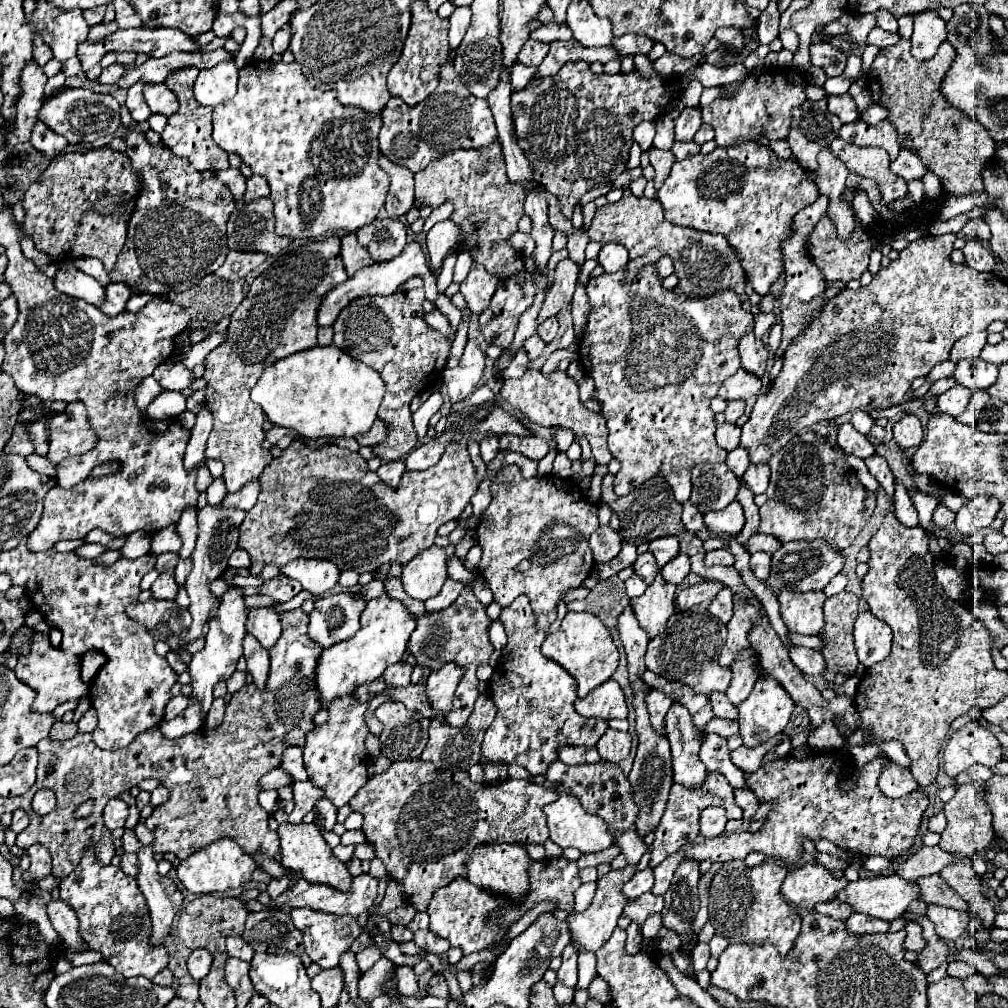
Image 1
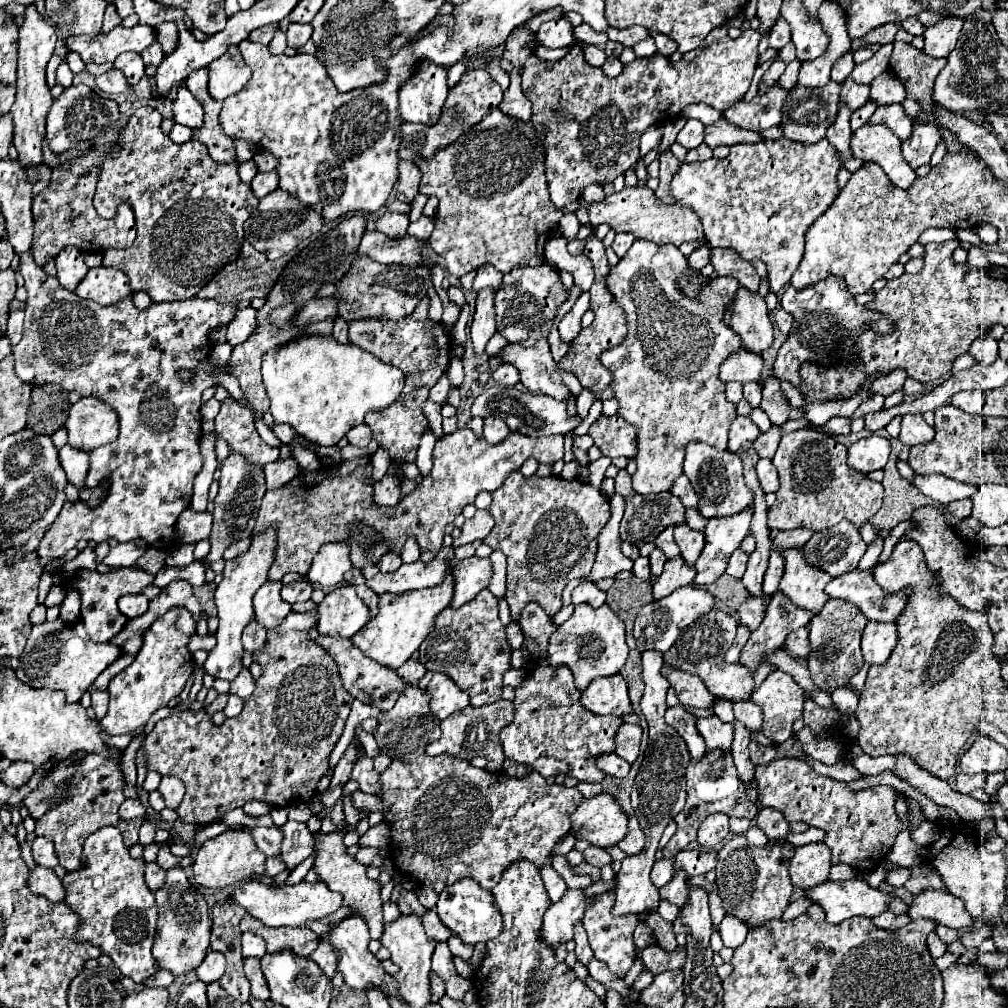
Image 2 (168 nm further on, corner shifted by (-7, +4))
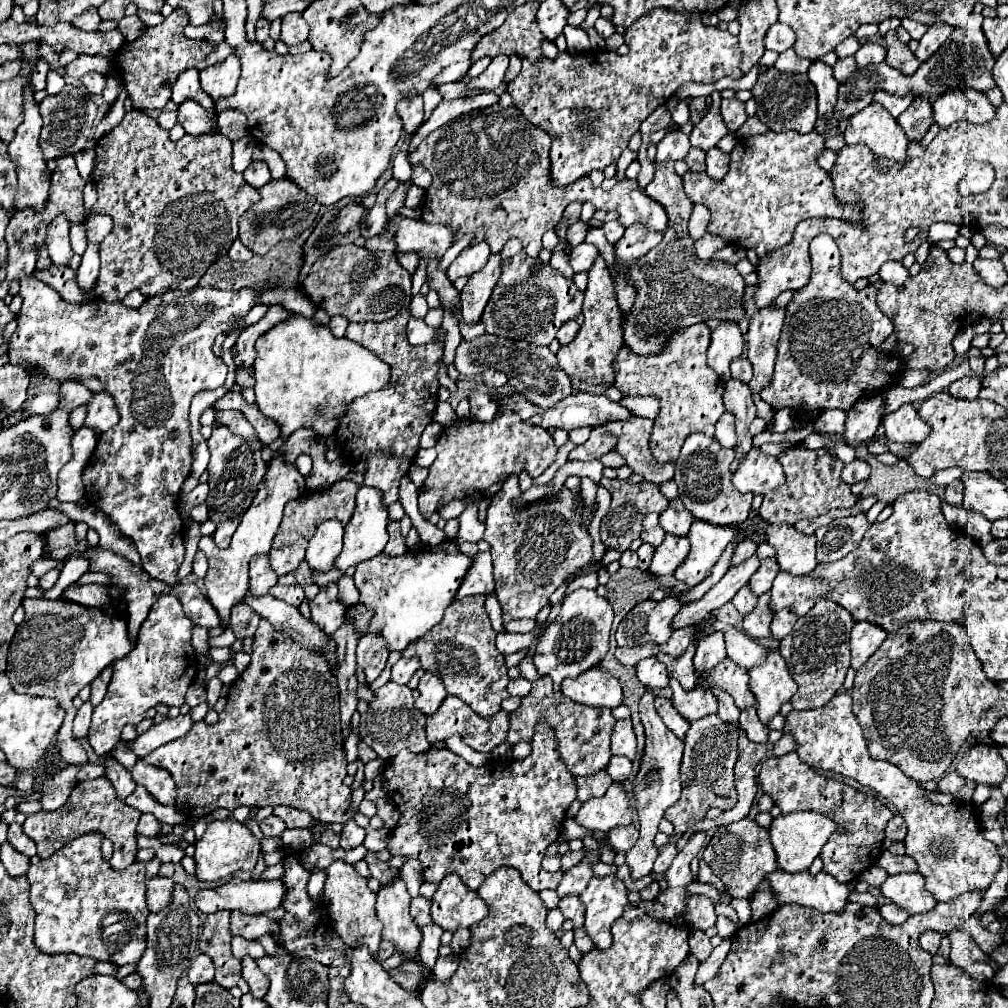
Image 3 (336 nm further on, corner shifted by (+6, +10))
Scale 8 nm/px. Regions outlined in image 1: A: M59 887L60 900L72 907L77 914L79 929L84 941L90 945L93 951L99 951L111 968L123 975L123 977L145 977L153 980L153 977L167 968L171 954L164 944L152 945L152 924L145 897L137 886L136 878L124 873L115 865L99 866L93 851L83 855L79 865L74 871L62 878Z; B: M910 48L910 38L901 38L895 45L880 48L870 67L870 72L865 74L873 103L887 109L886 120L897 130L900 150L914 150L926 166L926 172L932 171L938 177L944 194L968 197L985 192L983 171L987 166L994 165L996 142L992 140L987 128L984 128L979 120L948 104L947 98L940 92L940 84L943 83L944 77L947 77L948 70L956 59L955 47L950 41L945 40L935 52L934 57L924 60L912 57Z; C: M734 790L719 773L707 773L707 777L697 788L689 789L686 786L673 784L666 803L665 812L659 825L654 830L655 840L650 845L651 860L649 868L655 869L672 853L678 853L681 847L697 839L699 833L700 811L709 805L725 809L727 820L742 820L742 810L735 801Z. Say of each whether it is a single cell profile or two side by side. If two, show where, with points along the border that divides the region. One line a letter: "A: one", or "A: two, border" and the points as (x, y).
A: one
B: one
C: one

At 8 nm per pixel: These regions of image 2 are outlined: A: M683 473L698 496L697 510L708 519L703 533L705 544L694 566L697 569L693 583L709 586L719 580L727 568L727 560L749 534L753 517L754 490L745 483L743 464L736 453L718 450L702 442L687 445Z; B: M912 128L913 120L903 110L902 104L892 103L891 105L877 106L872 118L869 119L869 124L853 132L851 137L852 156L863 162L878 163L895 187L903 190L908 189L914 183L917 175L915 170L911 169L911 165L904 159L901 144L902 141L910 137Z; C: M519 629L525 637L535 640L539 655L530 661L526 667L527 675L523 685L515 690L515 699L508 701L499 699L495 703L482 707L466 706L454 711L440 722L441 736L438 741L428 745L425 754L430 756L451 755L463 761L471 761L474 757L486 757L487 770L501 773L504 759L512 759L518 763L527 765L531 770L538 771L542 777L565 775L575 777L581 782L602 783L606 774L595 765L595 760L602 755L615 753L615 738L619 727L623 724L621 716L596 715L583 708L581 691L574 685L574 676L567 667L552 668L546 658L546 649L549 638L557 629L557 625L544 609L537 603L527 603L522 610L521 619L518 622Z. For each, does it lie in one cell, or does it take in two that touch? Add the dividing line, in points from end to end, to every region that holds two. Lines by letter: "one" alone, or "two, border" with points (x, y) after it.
A: two, border (750, 508), (745, 508), (733, 515), (716, 516), (708, 519)
B: two, border (869, 124), (883, 123), (901, 141)
C: two, border (513, 702), (513, 717), (498, 735), (502, 751), (507, 757)

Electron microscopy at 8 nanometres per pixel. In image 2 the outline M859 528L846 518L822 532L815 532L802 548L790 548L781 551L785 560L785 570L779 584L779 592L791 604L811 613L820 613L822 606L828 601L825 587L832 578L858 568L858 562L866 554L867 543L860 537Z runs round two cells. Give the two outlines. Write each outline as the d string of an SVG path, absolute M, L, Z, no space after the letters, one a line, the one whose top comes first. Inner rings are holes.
M845 518L829 529L815 532L815 535L807 543L803 544L803 554L806 560L815 568L826 571L832 578L839 577L844 573L857 569L858 562L866 554L867 543L863 541L860 535L859 528L856 528L853 523L850 523Z
M790 548L781 551L785 560L785 570L779 584L779 592L791 604L811 613L820 613L828 601L825 587L832 580L831 575L815 568L803 554L802 548Z

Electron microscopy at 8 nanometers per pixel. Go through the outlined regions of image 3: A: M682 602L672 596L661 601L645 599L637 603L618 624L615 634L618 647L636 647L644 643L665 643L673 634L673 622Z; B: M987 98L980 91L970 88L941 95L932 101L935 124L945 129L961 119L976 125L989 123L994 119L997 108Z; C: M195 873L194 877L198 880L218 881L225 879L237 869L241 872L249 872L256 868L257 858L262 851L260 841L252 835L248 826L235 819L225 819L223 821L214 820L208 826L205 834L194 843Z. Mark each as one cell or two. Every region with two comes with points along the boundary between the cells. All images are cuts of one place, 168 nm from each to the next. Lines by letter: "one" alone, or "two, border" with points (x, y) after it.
A: one
B: one
C: one

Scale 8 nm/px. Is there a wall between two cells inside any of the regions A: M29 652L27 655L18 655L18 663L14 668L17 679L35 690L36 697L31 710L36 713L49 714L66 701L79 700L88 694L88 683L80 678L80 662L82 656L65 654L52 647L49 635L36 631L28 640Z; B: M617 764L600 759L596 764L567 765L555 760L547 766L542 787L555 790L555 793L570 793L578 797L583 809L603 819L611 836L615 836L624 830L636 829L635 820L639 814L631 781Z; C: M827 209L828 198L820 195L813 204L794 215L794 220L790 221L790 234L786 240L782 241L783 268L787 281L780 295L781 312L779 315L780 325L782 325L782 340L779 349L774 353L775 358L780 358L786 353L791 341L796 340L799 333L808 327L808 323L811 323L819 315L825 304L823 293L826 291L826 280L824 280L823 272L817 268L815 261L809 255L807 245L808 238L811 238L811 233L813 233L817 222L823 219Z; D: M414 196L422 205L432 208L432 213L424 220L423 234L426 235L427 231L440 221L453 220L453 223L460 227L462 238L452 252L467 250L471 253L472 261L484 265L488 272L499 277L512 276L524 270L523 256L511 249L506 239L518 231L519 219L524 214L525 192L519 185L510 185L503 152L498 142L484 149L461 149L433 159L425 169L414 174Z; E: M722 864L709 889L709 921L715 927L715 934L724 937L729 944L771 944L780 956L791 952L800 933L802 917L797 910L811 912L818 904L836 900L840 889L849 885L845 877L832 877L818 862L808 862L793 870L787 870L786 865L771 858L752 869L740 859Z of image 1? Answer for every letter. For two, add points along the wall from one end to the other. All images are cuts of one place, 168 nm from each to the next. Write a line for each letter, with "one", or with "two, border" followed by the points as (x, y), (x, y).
A: one
B: one
C: one
D: two, border (432, 208), (441, 202), (450, 201), (453, 205), (452, 219)
E: two, border (788, 870), (779, 890), (781, 895), (796, 910)

